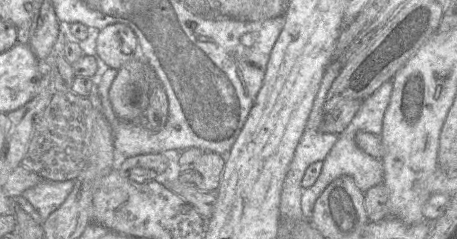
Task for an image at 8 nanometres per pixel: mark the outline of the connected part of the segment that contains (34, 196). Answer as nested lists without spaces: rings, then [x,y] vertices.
[[[42,180],[32,188],[25,190],[22,196],[38,211],[43,222],[58,209],[74,188],[75,180]]]

